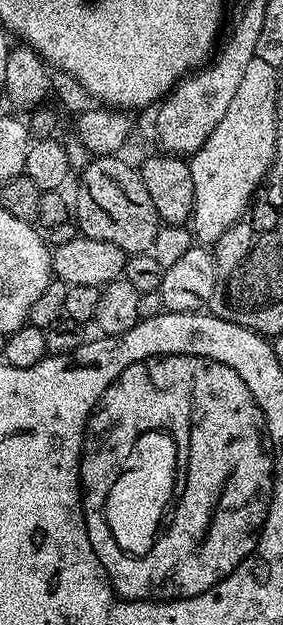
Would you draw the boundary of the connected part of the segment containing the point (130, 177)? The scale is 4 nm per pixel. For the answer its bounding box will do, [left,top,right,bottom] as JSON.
[74,155,162,255]

